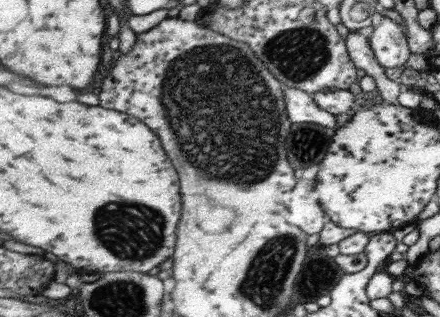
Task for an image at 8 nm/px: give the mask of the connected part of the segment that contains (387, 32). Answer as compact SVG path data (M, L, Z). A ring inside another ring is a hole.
M382 17L378 26L368 29L367 42L374 59L384 69L402 66L410 54L404 28L388 18Z

